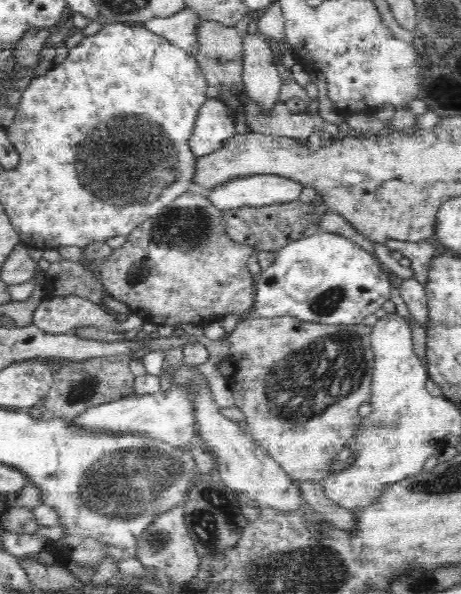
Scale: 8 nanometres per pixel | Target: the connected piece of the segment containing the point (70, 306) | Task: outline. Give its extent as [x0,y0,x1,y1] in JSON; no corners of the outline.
[33,295,144,334]

